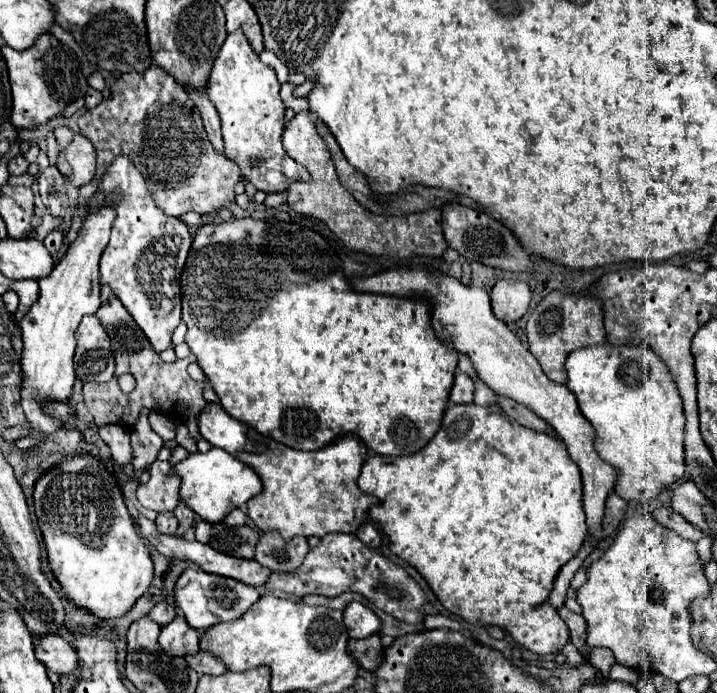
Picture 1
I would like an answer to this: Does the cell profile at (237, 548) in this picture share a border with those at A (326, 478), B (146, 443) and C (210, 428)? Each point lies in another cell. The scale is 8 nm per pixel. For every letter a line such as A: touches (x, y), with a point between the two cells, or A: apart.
A: touches (253, 527)
B: apart
C: apart

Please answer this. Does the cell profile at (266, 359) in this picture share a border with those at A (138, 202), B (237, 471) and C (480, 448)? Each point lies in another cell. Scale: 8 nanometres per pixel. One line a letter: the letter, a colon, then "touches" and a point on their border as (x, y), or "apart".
A: touches (180, 277)
B: apart
C: touches (419, 449)

